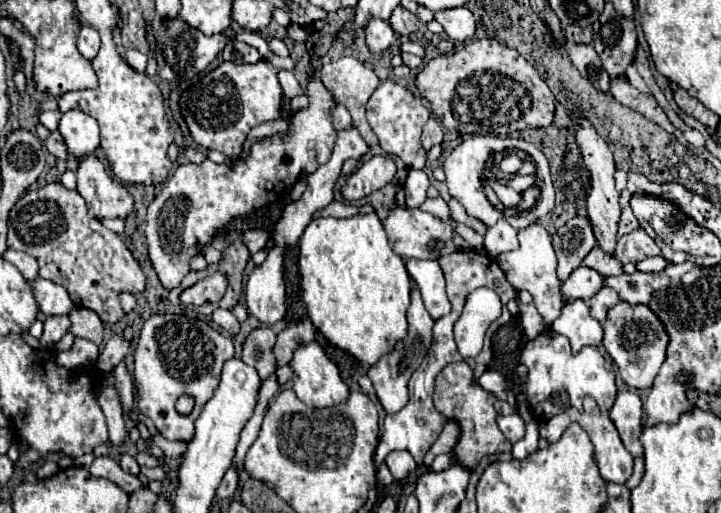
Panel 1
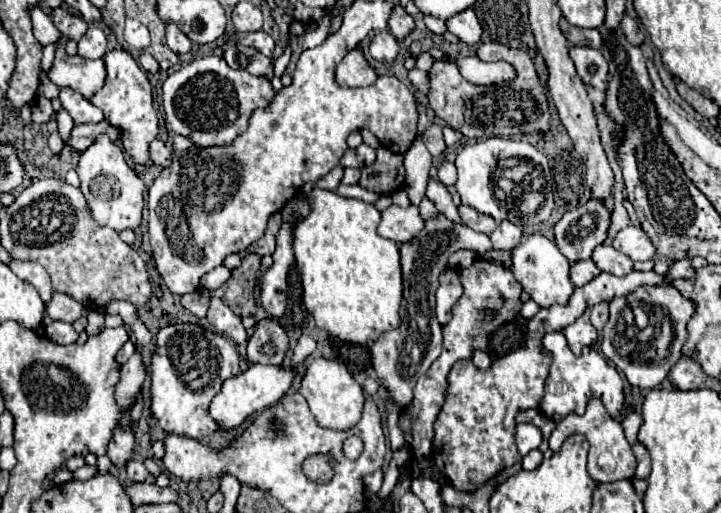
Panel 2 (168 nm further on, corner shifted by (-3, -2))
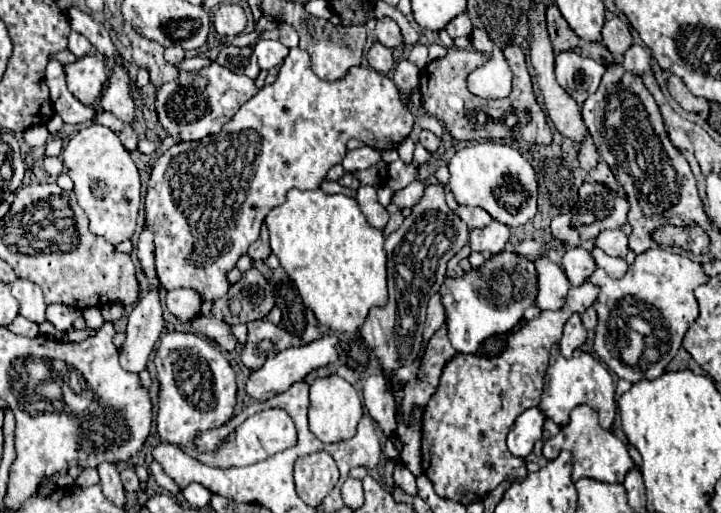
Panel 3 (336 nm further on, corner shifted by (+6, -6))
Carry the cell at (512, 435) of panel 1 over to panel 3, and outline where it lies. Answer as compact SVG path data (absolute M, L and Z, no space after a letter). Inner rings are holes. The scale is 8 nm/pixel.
M538 407L526 409L514 423L508 433L508 451L516 457L528 457L534 443L542 437L542 423L544 417Z

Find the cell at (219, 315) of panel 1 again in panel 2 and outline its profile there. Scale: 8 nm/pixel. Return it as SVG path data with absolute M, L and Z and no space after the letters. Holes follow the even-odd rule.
M217 297L211 299L211 307L209 307L209 311L207 311L207 321L209 321L209 325L215 327L217 333L231 337L237 345L247 341L247 333L245 333L245 327L243 327L243 323L241 323L241 317L237 317L237 315L235 315L221 299L217 299Z

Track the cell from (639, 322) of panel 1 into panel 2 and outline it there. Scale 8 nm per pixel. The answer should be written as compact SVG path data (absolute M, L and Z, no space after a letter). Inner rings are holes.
M679 259L669 265L669 271L663 275L663 283L653 287L639 287L625 297L613 297L609 301L609 321L601 331L601 351L607 359L615 363L619 371L625 373L627 381L639 389L655 389L659 387L671 367L681 359L681 347L687 341L687 321L695 313L695 301L683 297L679 289L673 285L675 279L695 279L695 269L691 267L691 259ZM631 305L645 305L645 313L649 317L649 325L645 329L637 329L633 323Z

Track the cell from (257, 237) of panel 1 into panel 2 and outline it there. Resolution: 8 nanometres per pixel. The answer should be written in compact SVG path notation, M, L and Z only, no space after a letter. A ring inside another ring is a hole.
M275 213L271 219L269 219L269 225L267 225L267 231L265 235L253 243L251 251L257 253L259 257L263 255L269 255L275 251L275 239L277 239L277 233L279 233L279 225L281 225L281 213Z

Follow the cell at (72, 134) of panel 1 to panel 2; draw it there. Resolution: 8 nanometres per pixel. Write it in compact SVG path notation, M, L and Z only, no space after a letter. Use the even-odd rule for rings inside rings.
M61 87L59 99L63 103L63 109L69 111L75 123L97 123L103 119L103 111L71 87Z

